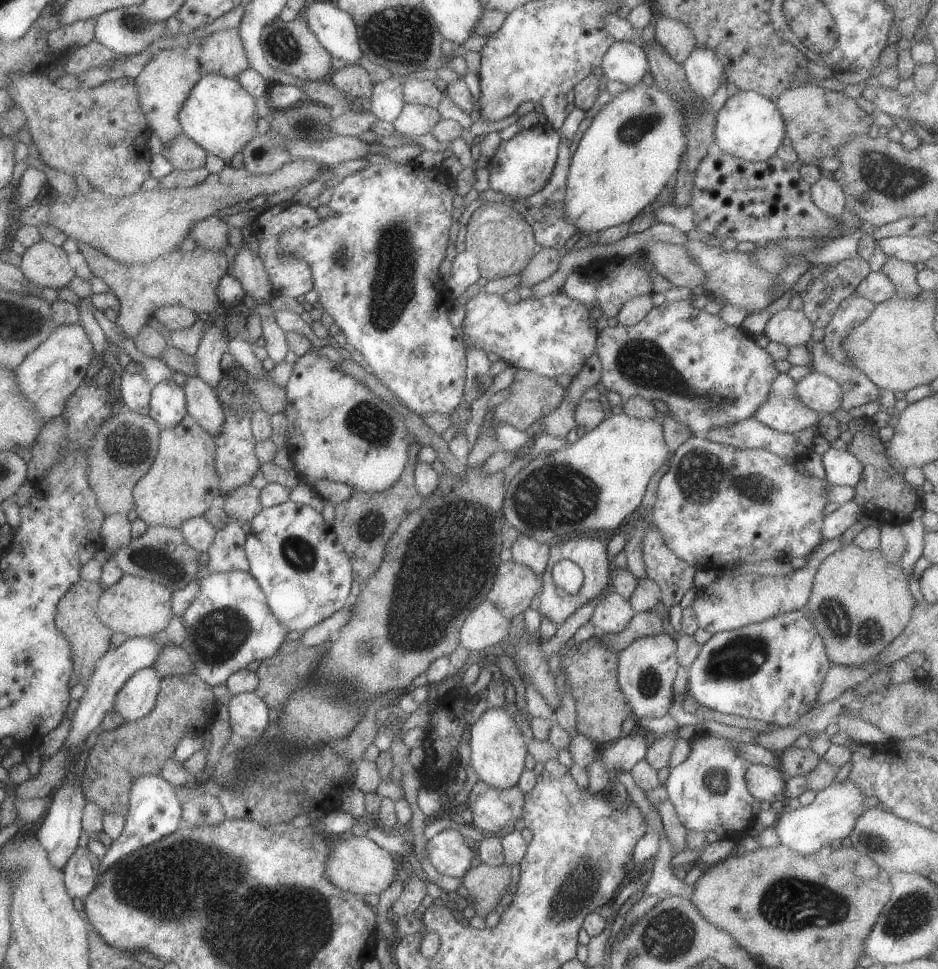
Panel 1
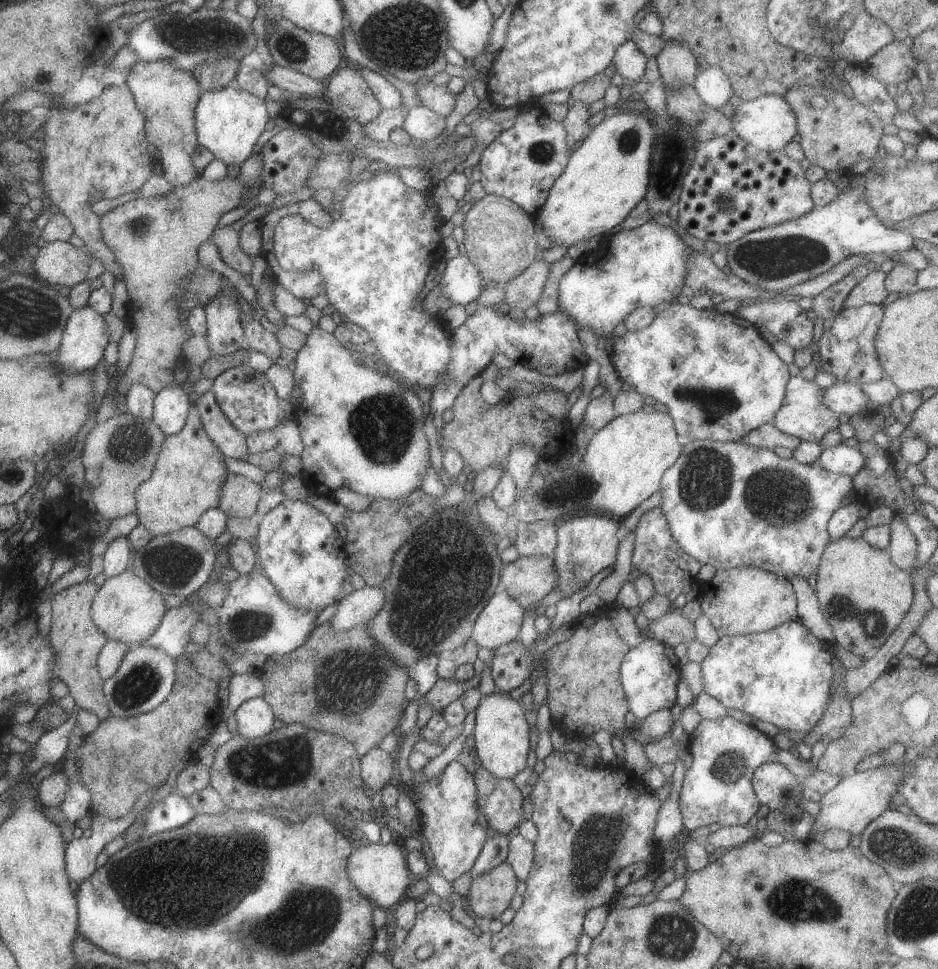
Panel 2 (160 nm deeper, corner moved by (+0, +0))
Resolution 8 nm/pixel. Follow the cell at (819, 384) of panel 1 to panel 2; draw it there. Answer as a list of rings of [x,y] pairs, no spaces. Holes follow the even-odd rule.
[[[834,382],[822,391],[825,406],[836,415],[847,414],[850,417],[867,411],[865,406],[868,398],[859,386],[853,383]]]

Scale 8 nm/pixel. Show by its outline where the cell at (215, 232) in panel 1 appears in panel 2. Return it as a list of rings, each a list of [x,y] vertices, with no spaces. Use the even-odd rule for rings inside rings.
[[[258,205],[249,209],[238,221],[223,227],[215,227],[211,233],[210,240],[215,243],[223,262],[236,270],[241,275],[250,275],[253,268],[252,258],[247,256],[238,245],[238,234],[240,228],[249,221],[260,220],[267,213],[267,207]]]

